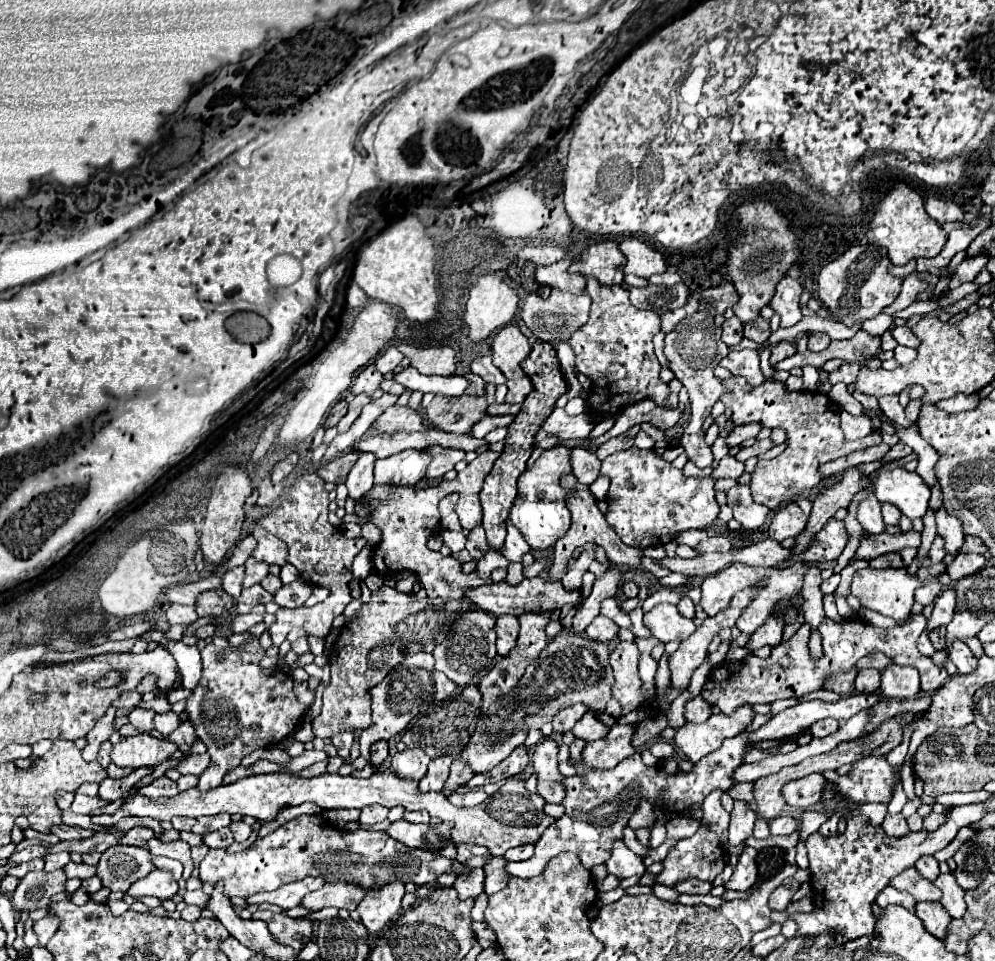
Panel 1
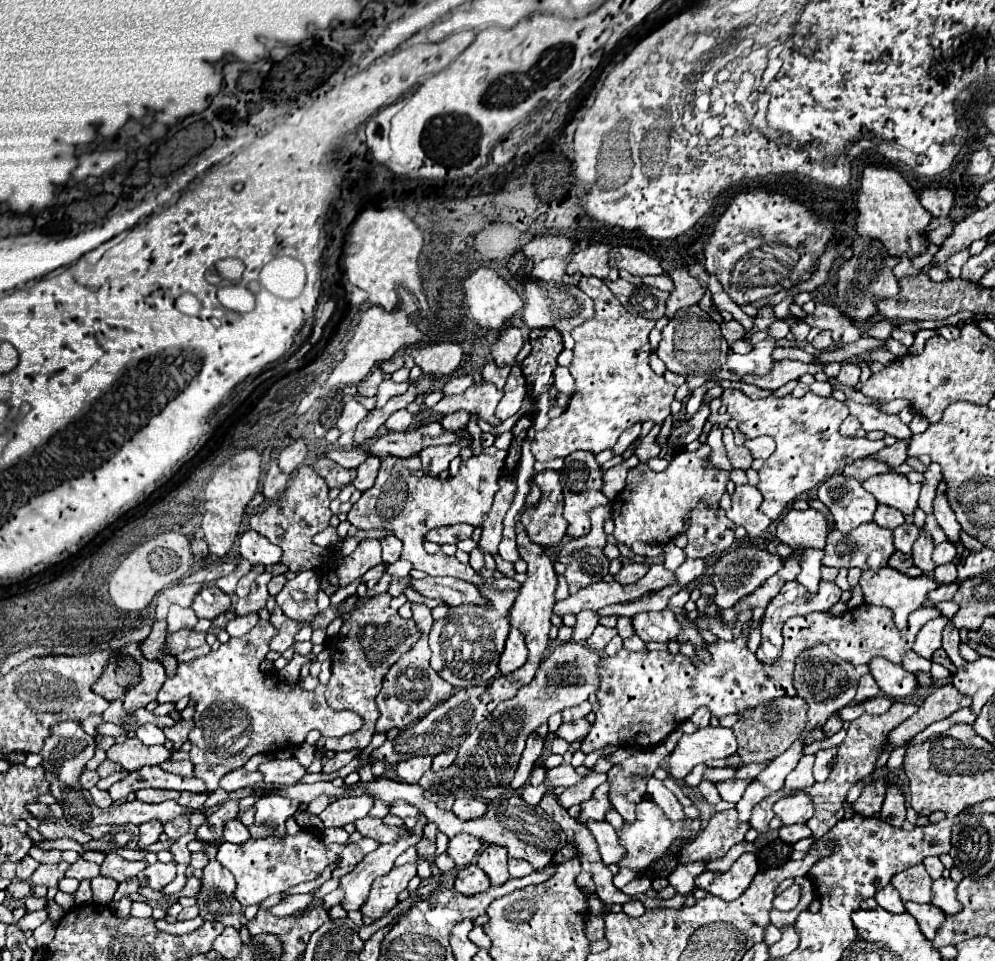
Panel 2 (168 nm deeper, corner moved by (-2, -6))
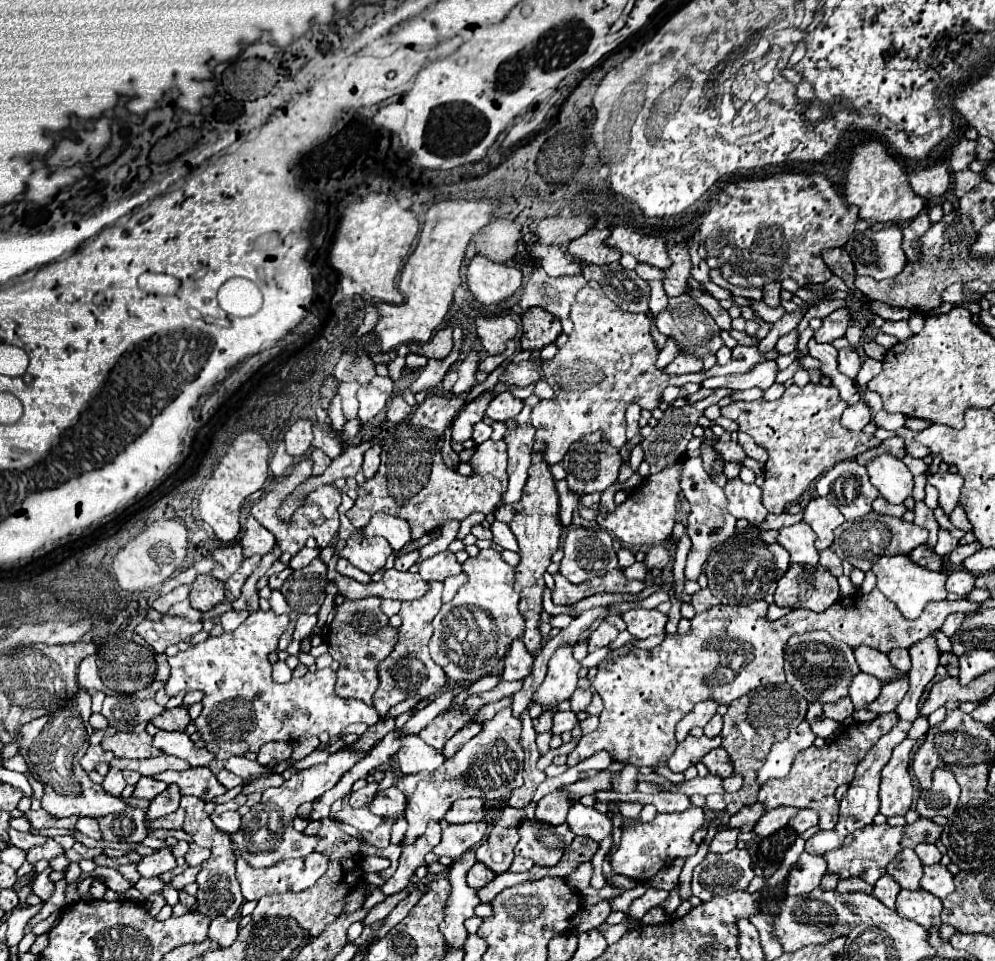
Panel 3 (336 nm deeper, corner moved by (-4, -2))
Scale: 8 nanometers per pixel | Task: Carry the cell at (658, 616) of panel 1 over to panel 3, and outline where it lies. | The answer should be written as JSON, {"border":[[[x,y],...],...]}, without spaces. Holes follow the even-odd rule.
{"border":[[[632,609],[622,615],[622,619],[628,625],[628,631],[638,637],[646,639],[650,635],[664,633],[664,625],[668,621],[668,615],[660,613],[658,609]]]}

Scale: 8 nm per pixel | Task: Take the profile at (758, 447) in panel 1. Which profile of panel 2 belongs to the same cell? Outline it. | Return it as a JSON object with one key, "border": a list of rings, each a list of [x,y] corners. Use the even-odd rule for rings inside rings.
{"border":[[[726,427],[724,429],[724,445],[728,449],[728,459],[730,459],[730,465],[736,467],[736,469],[750,469],[752,465],[752,455],[750,451],[744,447],[744,445],[736,445],[734,443],[734,435],[732,431]]]}

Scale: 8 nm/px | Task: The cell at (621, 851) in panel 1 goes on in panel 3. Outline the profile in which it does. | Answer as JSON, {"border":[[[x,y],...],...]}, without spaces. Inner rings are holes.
{"border":[[[574,803],[570,807],[566,823],[576,835],[584,835],[594,839],[596,843],[602,843],[602,839],[612,835],[612,821],[606,815],[600,815],[594,807],[584,807],[580,803]]]}

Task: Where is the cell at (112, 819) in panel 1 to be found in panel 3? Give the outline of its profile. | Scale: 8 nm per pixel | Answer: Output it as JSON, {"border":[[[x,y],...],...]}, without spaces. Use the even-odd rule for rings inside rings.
{"border":[[[80,817],[76,829],[78,829],[80,833],[88,835],[88,837],[94,837],[94,839],[100,839],[100,835],[102,835],[98,821],[96,821],[96,819],[88,819],[88,817]]]}

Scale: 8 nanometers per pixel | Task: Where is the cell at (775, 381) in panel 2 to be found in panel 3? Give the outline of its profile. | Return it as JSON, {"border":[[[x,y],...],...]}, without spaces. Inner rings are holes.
{"border":[[[762,361],[750,369],[750,373],[742,375],[730,375],[730,377],[710,377],[702,383],[702,387],[708,389],[718,389],[718,387],[728,387],[728,389],[768,389],[776,383],[778,375],[778,365],[776,361]]]}

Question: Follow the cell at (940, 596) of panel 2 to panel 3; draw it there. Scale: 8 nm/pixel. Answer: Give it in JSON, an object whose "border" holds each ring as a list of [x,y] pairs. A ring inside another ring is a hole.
{"border":[[[956,569],[948,575],[948,581],[946,581],[946,591],[948,593],[954,593],[958,597],[964,597],[968,591],[974,589],[974,575],[972,573],[966,573],[962,569]]]}

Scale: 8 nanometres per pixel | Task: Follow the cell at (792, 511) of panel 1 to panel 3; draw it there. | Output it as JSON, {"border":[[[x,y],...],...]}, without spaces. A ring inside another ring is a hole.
{"border":[[[816,497],[804,507],[802,521],[808,523],[812,527],[812,531],[816,533],[816,537],[818,537],[816,539],[816,549],[824,551],[832,545],[834,529],[844,523],[844,515],[830,501],[826,501],[822,497]]]}

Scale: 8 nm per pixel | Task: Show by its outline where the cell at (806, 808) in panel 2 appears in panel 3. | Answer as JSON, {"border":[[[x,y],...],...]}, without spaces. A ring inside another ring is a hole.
{"border":[[[776,807],[776,809],[770,809],[766,811],[760,821],[756,823],[754,831],[760,835],[760,837],[768,837],[770,833],[782,829],[794,815],[798,813],[796,807]]]}

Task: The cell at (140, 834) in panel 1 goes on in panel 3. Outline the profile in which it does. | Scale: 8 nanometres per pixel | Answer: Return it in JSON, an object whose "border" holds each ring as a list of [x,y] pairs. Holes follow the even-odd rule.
{"border":[[[170,785],[166,791],[162,791],[148,807],[148,813],[146,813],[146,821],[156,821],[168,813],[172,813],[174,809],[178,809],[178,803],[180,803],[180,791],[176,785]]]}

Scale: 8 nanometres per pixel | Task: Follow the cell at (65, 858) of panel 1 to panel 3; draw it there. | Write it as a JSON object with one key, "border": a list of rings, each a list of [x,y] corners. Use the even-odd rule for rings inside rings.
{"border":[[[10,829],[10,841],[18,847],[18,849],[32,849],[32,847],[38,847],[38,845],[44,845],[48,839],[42,837],[42,835],[34,835],[34,833],[20,833],[16,829]]]}

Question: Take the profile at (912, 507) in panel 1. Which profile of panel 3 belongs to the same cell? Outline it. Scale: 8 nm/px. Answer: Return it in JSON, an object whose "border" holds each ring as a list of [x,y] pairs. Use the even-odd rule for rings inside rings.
{"border":[[[884,453],[882,457],[870,461],[866,469],[872,485],[876,485],[876,489],[888,503],[900,505],[912,495],[914,489],[912,473],[900,459]]]}

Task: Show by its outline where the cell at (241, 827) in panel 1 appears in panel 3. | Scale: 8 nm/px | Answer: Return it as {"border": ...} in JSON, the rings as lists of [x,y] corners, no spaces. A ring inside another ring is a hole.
{"border":[[[226,811],[222,815],[210,815],[210,819],[214,821],[214,825],[222,831],[226,831],[228,835],[234,835],[242,829],[242,821],[240,821],[240,815],[236,811]]]}

